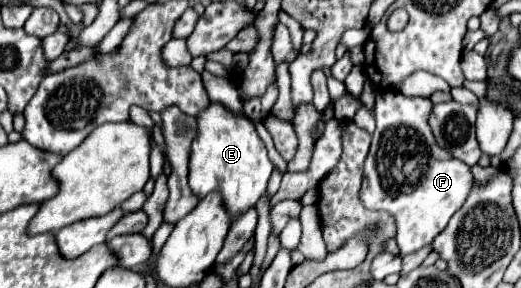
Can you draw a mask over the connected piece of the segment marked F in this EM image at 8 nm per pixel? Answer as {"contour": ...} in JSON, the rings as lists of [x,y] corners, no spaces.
{"contour":[[[377,91],[375,97],[377,129],[365,159],[359,199],[363,207],[385,209],[395,217],[401,257],[431,243],[463,207],[473,187],[471,167],[437,145],[429,127],[431,107],[429,97],[407,97],[395,91]]]}

